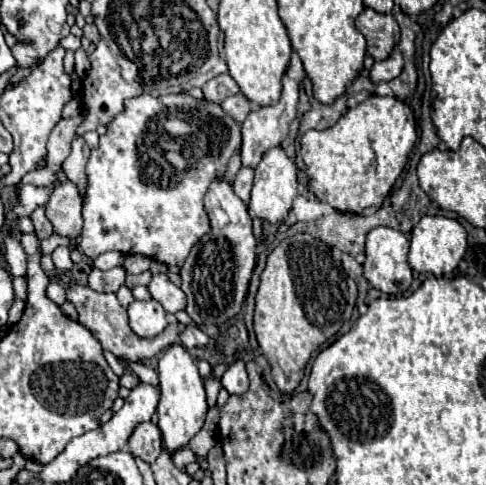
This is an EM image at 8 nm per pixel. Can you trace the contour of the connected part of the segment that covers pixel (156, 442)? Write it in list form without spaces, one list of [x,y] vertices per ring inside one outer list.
[[[153,422],[139,424],[127,442],[127,450],[147,464],[153,464],[157,460],[157,454],[161,454],[163,450],[159,428]]]

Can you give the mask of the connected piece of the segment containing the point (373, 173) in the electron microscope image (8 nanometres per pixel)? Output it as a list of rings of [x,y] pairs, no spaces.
[[[369,96],[365,102],[357,104],[355,108],[349,108],[335,126],[327,130],[309,130],[301,136],[301,156],[305,162],[305,174],[307,174],[307,188],[321,200],[333,206],[339,212],[353,212],[363,214],[369,208],[381,208],[383,200],[391,192],[395,180],[403,172],[407,164],[407,156],[413,150],[417,140],[417,128],[413,112],[407,104],[393,96]]]

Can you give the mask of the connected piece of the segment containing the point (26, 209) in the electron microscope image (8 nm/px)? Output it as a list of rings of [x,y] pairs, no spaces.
[[[59,170],[59,172],[57,172],[57,182],[53,182],[53,184],[49,184],[49,186],[23,184],[23,186],[21,186],[21,204],[11,210],[9,218],[15,220],[17,216],[31,216],[31,212],[33,212],[37,206],[41,206],[41,204],[45,204],[45,202],[49,200],[49,196],[51,196],[51,192],[55,190],[55,186],[59,186],[59,184],[65,182],[65,180],[67,180],[65,172]]]

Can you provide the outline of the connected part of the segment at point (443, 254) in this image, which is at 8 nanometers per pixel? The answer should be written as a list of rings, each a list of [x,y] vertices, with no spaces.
[[[423,216],[419,224],[411,230],[411,250],[409,250],[409,266],[417,272],[431,272],[435,276],[451,276],[457,264],[461,262],[467,248],[467,232],[465,228],[445,216]]]

